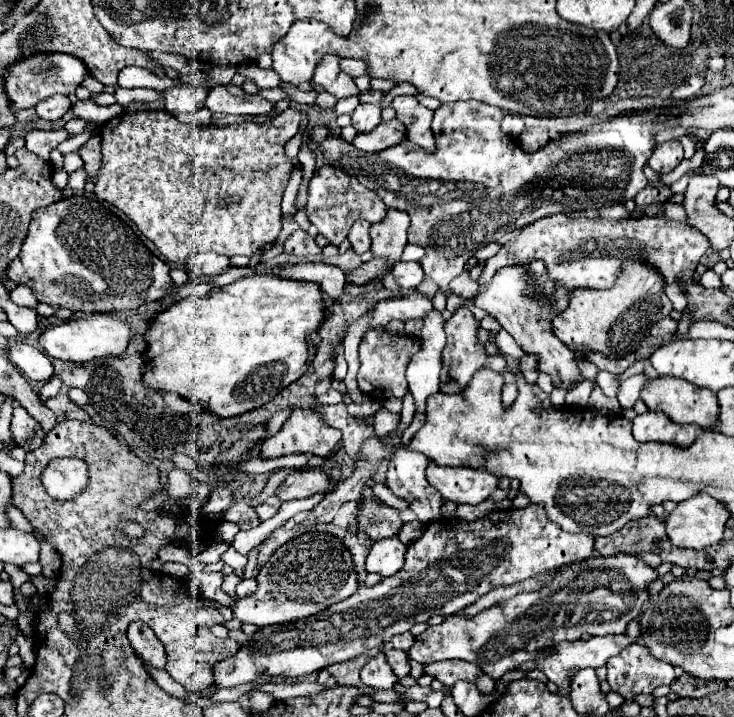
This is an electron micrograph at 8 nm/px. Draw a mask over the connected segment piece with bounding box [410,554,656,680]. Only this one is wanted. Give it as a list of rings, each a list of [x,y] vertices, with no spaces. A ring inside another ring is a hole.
[[[620,554],[620,556],[590,556],[582,562],[566,564],[556,572],[556,580],[552,584],[540,588],[540,592],[524,592],[520,596],[514,596],[512,600],[506,600],[504,604],[496,604],[496,608],[488,608],[488,612],[480,612],[480,616],[474,616],[472,620],[456,614],[446,618],[438,626],[430,626],[426,632],[420,634],[420,638],[410,648],[410,658],[422,664],[432,664],[440,660],[472,660],[480,662],[480,666],[490,666],[490,678],[498,680],[502,674],[514,670],[518,664],[532,660],[536,656],[536,648],[544,648],[548,644],[556,644],[562,640],[578,640],[584,634],[590,636],[606,636],[606,634],[622,634],[626,624],[638,618],[646,594],[644,586],[656,578],[654,568],[644,564],[642,560]]]

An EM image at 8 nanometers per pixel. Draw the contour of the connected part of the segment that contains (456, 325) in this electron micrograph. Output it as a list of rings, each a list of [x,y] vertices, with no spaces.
[[[466,306],[458,308],[458,310],[452,314],[452,318],[445,321],[444,325],[447,342],[444,352],[442,352],[442,380],[454,382],[456,386],[466,386],[466,384],[472,380],[474,370],[478,370],[481,367],[492,368],[492,370],[500,372],[504,376],[502,401],[506,406],[510,406],[518,395],[516,379],[510,372],[505,370],[506,360],[504,356],[501,354],[488,356],[488,354],[484,352],[484,348],[478,346],[478,342],[476,342],[476,328],[478,328],[478,322],[476,322],[474,316],[470,314],[470,310],[468,310]]]

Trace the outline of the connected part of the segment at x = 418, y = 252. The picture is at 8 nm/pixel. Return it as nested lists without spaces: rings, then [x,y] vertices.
[[[406,244],[406,250],[402,254],[402,260],[420,260],[422,256],[426,254],[426,248],[424,246],[418,246],[418,244]]]

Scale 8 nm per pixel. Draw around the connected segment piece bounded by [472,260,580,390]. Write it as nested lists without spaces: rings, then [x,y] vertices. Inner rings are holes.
[[[532,260],[528,266],[508,266],[496,270],[488,284],[478,286],[478,292],[472,302],[474,306],[486,310],[492,318],[496,318],[500,326],[514,336],[514,340],[524,352],[538,358],[538,368],[552,376],[554,386],[564,386],[570,390],[572,384],[578,382],[580,370],[574,364],[574,354],[560,340],[556,340],[550,320],[568,306],[568,300],[574,290],[566,286],[556,286],[558,284],[552,282],[552,278],[548,276],[546,264],[540,260]]]

